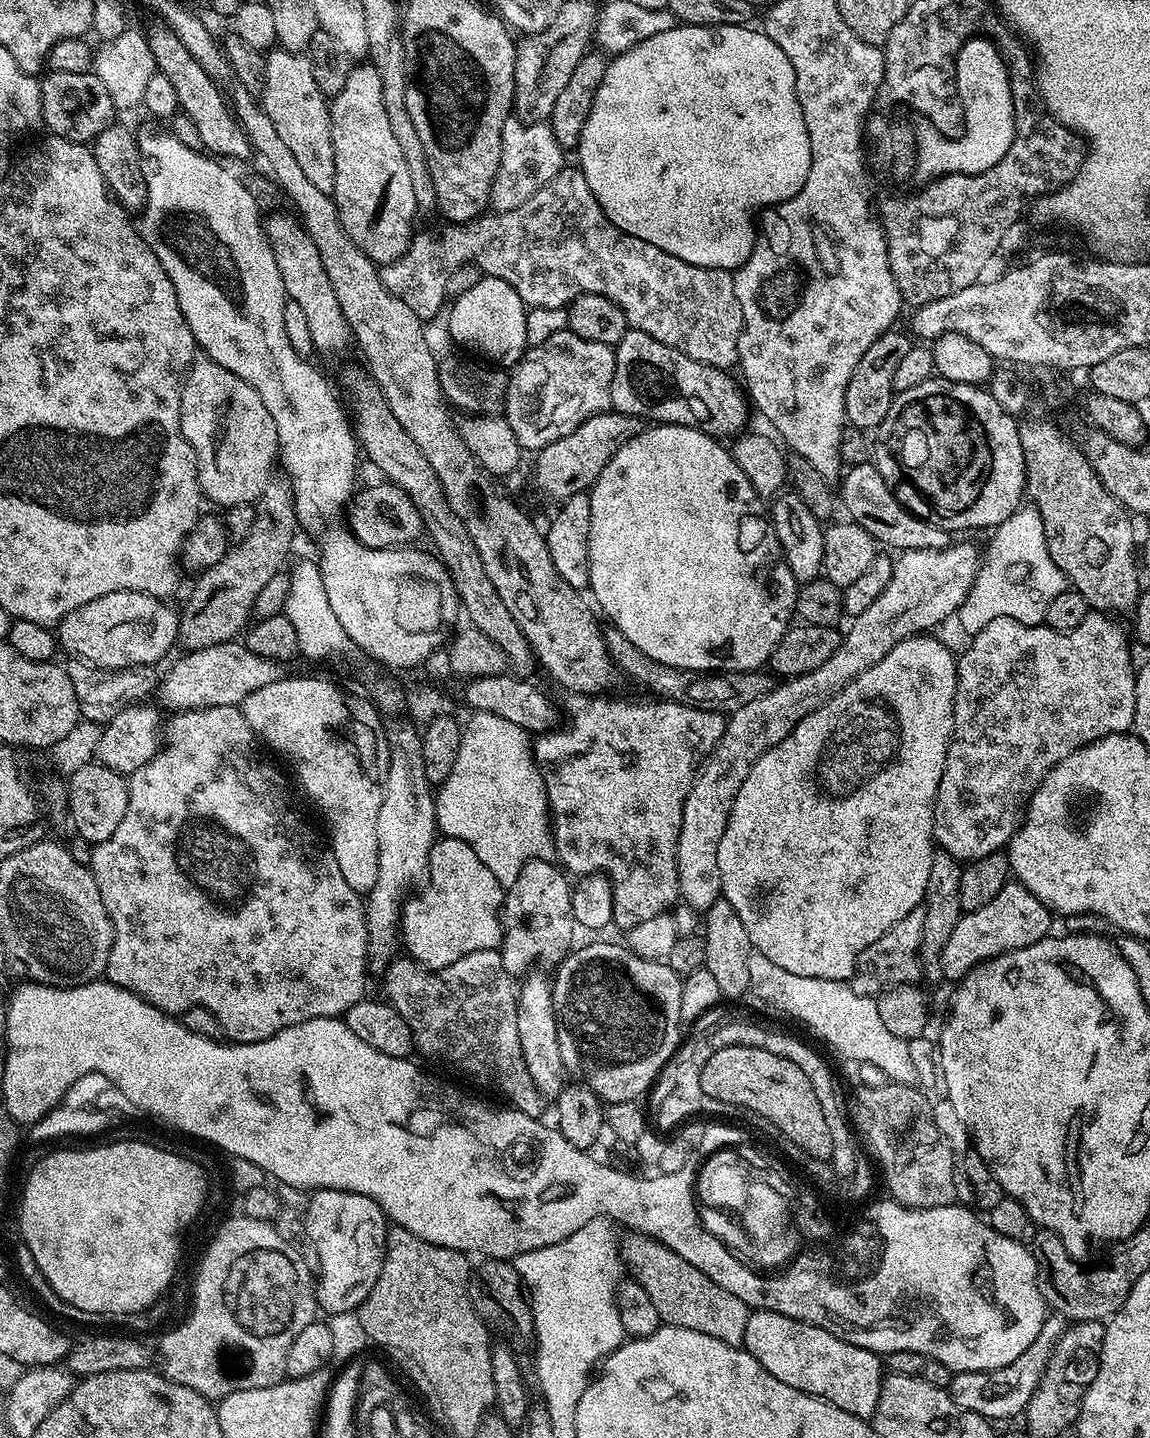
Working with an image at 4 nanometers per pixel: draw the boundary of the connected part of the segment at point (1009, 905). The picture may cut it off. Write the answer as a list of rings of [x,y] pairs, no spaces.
[[[1019,882],[1005,884],[998,898],[986,902],[982,910],[974,910],[961,915],[946,946],[942,949],[941,974],[945,981],[963,981],[982,962],[993,960],[996,956],[1004,956],[1019,948],[1028,948],[1034,942],[1049,935],[1054,919],[1048,905],[1043,904],[1030,890],[1026,890]]]

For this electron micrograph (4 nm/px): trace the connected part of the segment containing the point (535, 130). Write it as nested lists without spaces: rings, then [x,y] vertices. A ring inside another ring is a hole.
[[[509,118],[502,126],[502,150],[500,165],[492,183],[490,208],[493,213],[514,210],[530,199],[550,178],[554,178],[565,167],[565,149],[552,133],[548,122],[525,122],[519,118]]]

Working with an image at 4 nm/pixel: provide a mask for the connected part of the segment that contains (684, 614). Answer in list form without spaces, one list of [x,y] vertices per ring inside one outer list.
[[[653,423],[651,426],[645,427],[636,436],[631,436],[616,451],[614,458],[610,458],[610,462],[606,462],[602,474],[590,489],[590,582],[588,583],[590,593],[592,592],[593,598],[600,603],[601,610],[612,619],[611,627],[627,638],[643,656],[650,658],[656,664],[665,664],[666,667],[675,668],[681,672],[754,672],[763,669],[767,665],[774,646],[778,646],[778,642],[784,637],[784,633],[788,631],[794,620],[798,581],[794,578],[790,566],[784,560],[784,552],[780,549],[780,543],[776,537],[776,528],[772,525],[772,518],[769,509],[766,507],[765,497],[758,495],[754,486],[750,486],[750,480],[746,478],[746,474],[742,474],[742,468],[738,466],[738,462],[732,456],[731,451],[727,447],[723,448],[720,444],[723,443],[717,437],[707,436],[704,432],[690,426]]]

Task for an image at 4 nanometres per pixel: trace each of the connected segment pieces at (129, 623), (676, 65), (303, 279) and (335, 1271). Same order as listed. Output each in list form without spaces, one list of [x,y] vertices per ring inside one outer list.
[[[122,590],[114,594],[102,594],[102,598],[94,598],[94,602],[86,602],[86,606],[78,606],[58,625],[58,644],[69,653],[69,657],[82,660],[86,664],[94,664],[98,668],[138,668],[141,666],[159,665],[159,660],[177,643],[180,634],[180,616],[171,608],[171,603],[161,597],[151,596],[145,592]]]
[[[680,24],[666,30],[666,34],[654,34],[654,38],[646,38],[646,42],[637,42],[634,47],[613,55],[607,61],[604,77],[596,88],[592,109],[582,126],[579,152],[578,167],[584,173],[598,206],[602,206],[606,218],[610,218],[618,230],[634,238],[642,238],[642,242],[650,242],[650,246],[658,246],[658,250],[666,250],[666,254],[674,254],[674,258],[682,258],[682,262],[729,270],[735,270],[748,261],[758,239],[758,214],[794,198],[794,194],[802,190],[806,174],[810,174],[812,161],[810,134],[806,130],[806,118],[798,102],[794,66],[790,66],[790,58],[786,58],[786,54],[782,54],[782,46],[778,46],[778,42],[771,40],[759,27],[743,24],[710,29],[706,26]]]
[[[276,212],[269,220],[267,217],[263,225],[274,262],[278,262],[278,274],[282,274],[287,299],[298,302],[306,314],[313,349],[317,353],[340,351],[348,340],[353,339],[352,330],[338,306],[338,294],[334,294],[334,286],[330,286],[330,278],[326,278],[326,266],[322,266],[322,258],[318,258],[318,246],[314,246],[310,234],[306,234],[303,224],[298,222],[295,215]]]
[[[322,1188],[309,1195],[309,1208],[302,1216],[307,1243],[312,1243],[316,1260],[320,1263],[320,1276],[315,1281],[316,1303],[328,1312],[355,1313],[370,1294],[378,1274],[382,1270],[384,1250],[388,1243],[389,1221],[384,1211],[370,1198],[357,1192],[343,1192],[333,1188]]]

